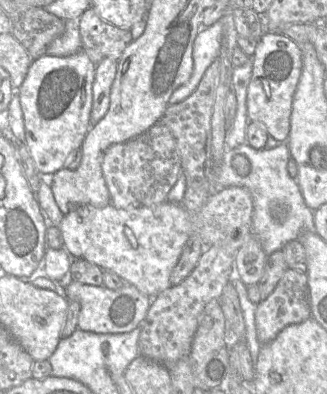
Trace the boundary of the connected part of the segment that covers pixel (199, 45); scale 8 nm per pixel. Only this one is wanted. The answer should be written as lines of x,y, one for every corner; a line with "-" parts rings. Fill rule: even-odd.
222,18
209,27
203,27
198,32
193,45
193,72
189,80
178,87
169,99
169,104
177,104
188,98
198,87
208,67
219,57
223,38

